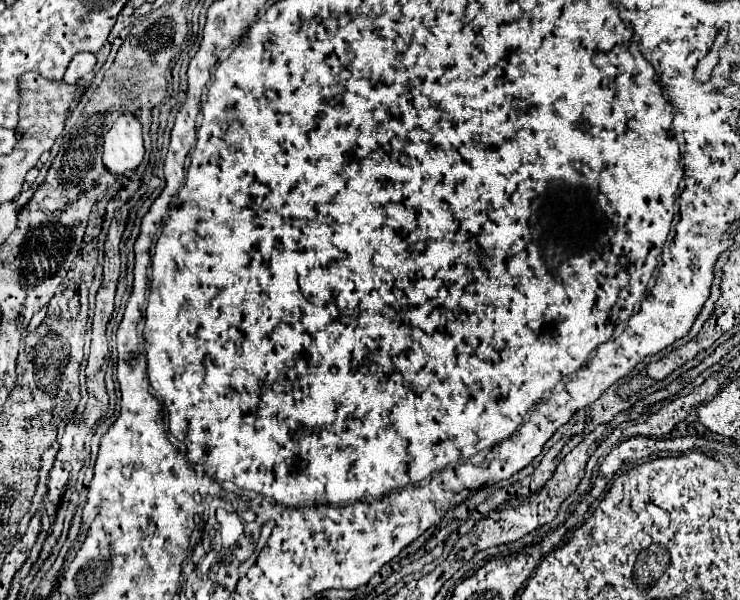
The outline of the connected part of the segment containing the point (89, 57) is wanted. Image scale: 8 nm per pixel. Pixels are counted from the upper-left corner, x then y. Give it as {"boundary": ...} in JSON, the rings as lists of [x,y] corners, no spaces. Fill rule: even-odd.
{"boundary":[[[76,53],[62,77],[62,81],[66,83],[74,83],[82,77],[86,77],[90,71],[94,71],[96,65],[96,55],[94,53]]]}

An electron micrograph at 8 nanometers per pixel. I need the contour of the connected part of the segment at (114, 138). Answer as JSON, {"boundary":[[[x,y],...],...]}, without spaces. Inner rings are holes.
{"boundary":[[[120,115],[104,135],[102,159],[112,175],[128,175],[142,163],[142,125],[134,115]]]}

